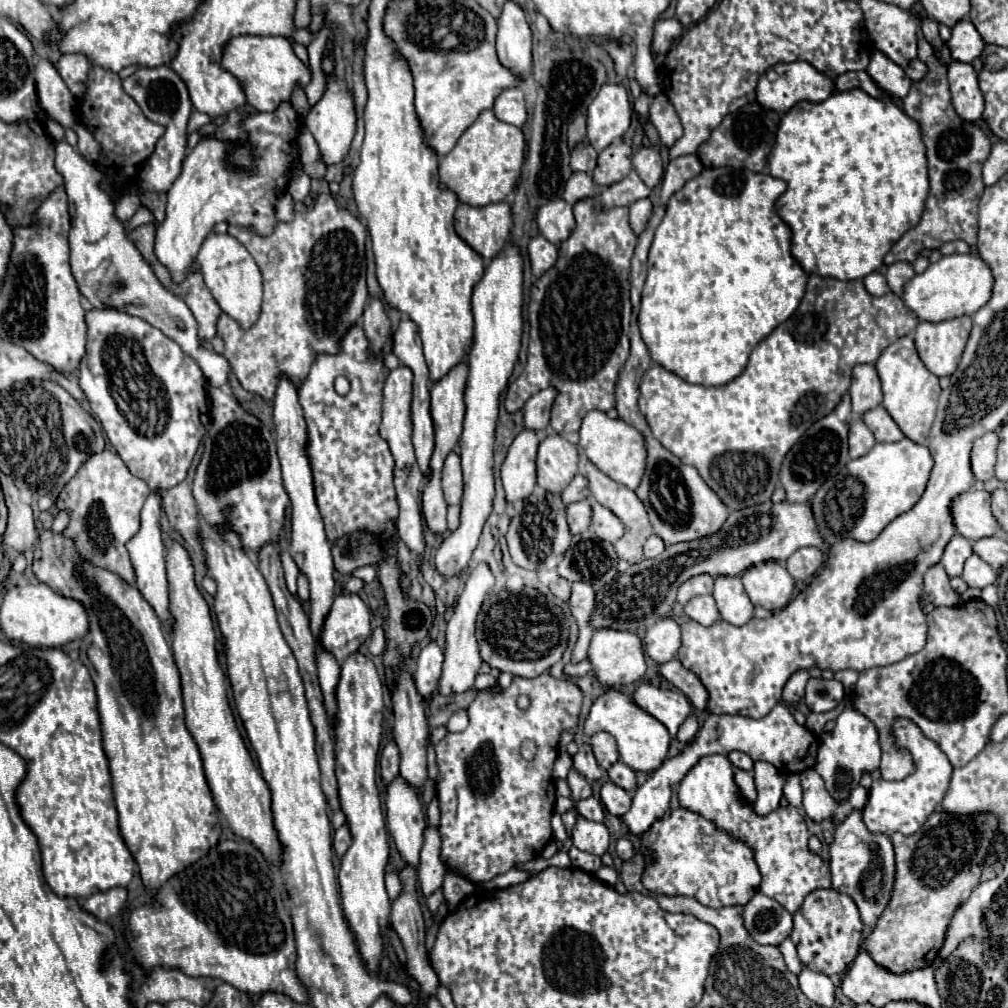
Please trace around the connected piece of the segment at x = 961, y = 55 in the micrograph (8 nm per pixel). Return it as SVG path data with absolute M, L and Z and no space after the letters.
M962 19L958 21L958 25L952 27L952 37L946 45L952 53L952 59L960 63L972 63L974 59L980 57L984 49L984 41L980 33L968 19Z

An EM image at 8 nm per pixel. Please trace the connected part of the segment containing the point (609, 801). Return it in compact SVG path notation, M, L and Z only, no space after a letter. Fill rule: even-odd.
M606 781L600 789L600 799L604 803L604 807L608 809L608 813L622 817L622 813L626 813L630 809L632 797L628 791L624 791L622 787L614 785L612 781Z

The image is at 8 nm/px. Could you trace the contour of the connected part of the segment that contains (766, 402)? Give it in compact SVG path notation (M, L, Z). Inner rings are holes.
M810 275L806 295L794 315L754 347L742 375L722 387L704 387L686 383L676 373L652 363L640 383L640 413L646 417L652 435L682 463L696 467L728 511L758 505L768 501L778 485L778 469L792 445L814 421L826 417L848 391L852 369L862 363L876 363L886 345L892 345L900 337L914 335L916 325L916 313L894 293L874 297L864 289L860 279L840 281Z

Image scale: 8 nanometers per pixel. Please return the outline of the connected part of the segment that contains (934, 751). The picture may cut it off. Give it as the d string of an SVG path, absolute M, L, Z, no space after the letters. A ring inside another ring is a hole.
M896 717L892 721L892 735L894 743L898 749L906 749L914 761L916 761L916 773L902 781L886 781L886 779L874 779L870 793L868 793L868 803L864 807L864 823L872 833L886 833L892 835L894 831L900 831L904 835L916 833L928 815L938 809L946 789L948 781L952 775L952 765L948 757L940 751L940 747L930 741L914 721L906 717Z

